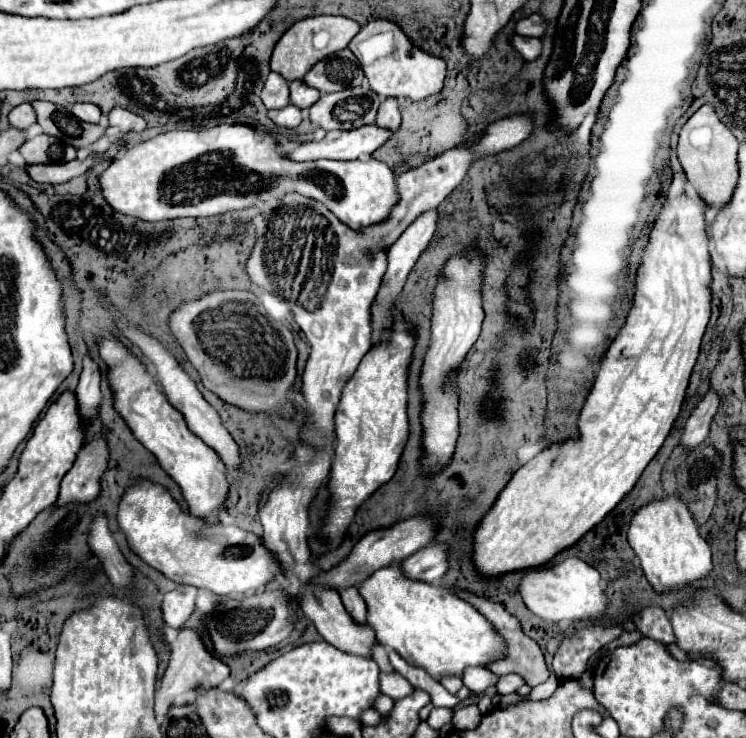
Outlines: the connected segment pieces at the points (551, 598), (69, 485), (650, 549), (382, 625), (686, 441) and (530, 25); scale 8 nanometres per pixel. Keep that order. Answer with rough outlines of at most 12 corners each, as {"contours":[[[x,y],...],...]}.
{"contours":[[[577,556],[527,568],[517,586],[545,622],[599,622],[599,572]],[[105,430],[83,446],[63,476],[53,508],[89,504],[109,454]],[[679,496],[651,500],[627,540],[657,592],[711,572]],[[407,578],[357,584],[383,646],[437,680],[503,658],[469,602]],[[713,388],[691,412],[681,434],[681,446],[693,452],[705,442],[719,410]],[[541,14],[519,20],[515,30],[521,36],[541,38],[547,22]]]}

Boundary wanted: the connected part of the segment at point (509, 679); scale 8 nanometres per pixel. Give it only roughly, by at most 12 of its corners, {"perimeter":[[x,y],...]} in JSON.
{"perimeter":[[505,674],[497,682],[499,694],[517,692],[525,684],[519,674]]}

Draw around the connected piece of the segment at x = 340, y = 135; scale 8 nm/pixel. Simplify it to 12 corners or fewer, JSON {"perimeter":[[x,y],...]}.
{"perimeter":[[371,126],[331,130],[285,156],[307,160],[355,160],[391,138]]}

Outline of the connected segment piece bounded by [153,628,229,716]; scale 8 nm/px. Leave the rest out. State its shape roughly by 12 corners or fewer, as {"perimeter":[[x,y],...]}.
{"perimeter":[[181,628],[155,688],[155,716],[197,688],[217,688],[229,666],[197,628]]}

